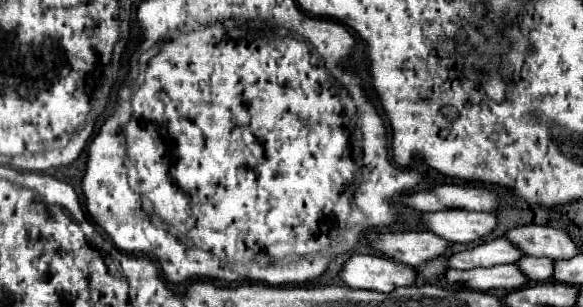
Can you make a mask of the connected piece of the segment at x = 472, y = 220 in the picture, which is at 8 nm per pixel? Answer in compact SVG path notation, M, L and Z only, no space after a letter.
M443 210L425 214L427 226L447 238L449 242L469 244L489 236L497 226L499 218L487 212L467 212L467 210Z

